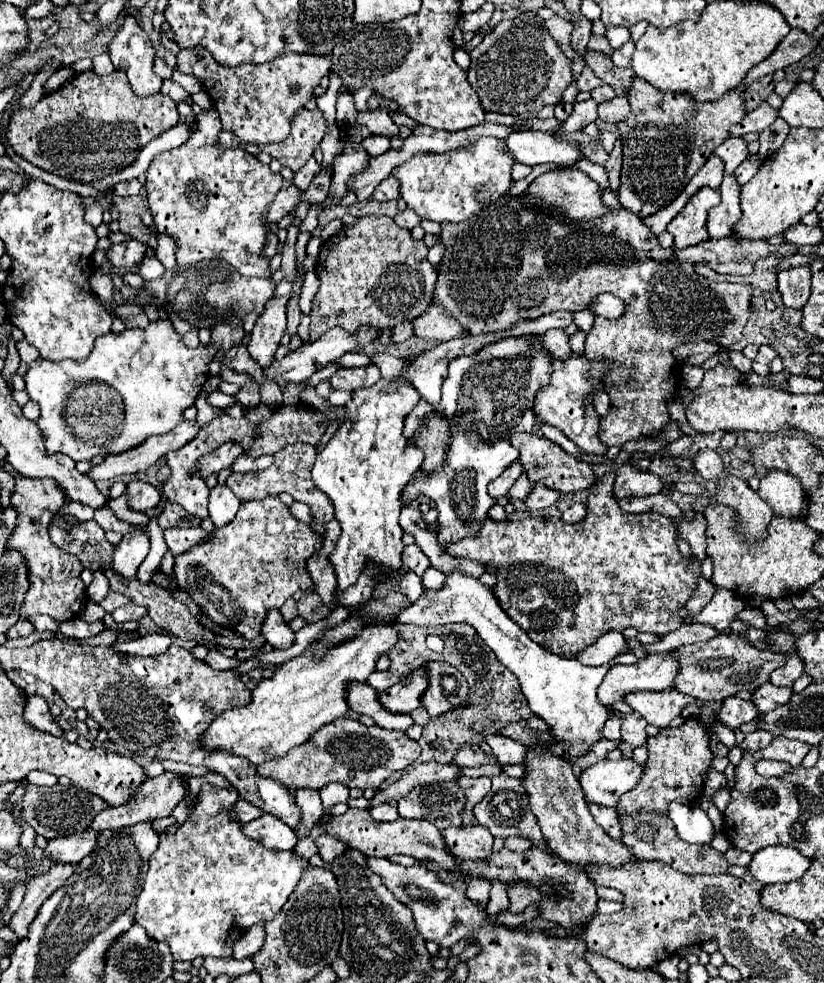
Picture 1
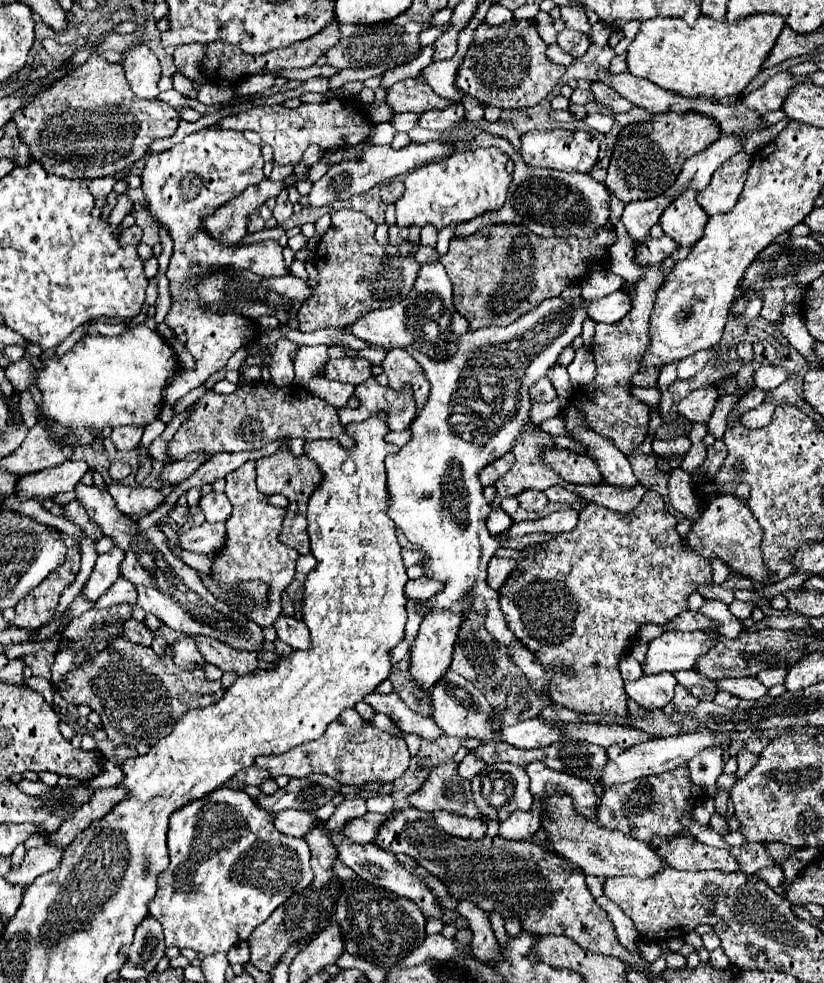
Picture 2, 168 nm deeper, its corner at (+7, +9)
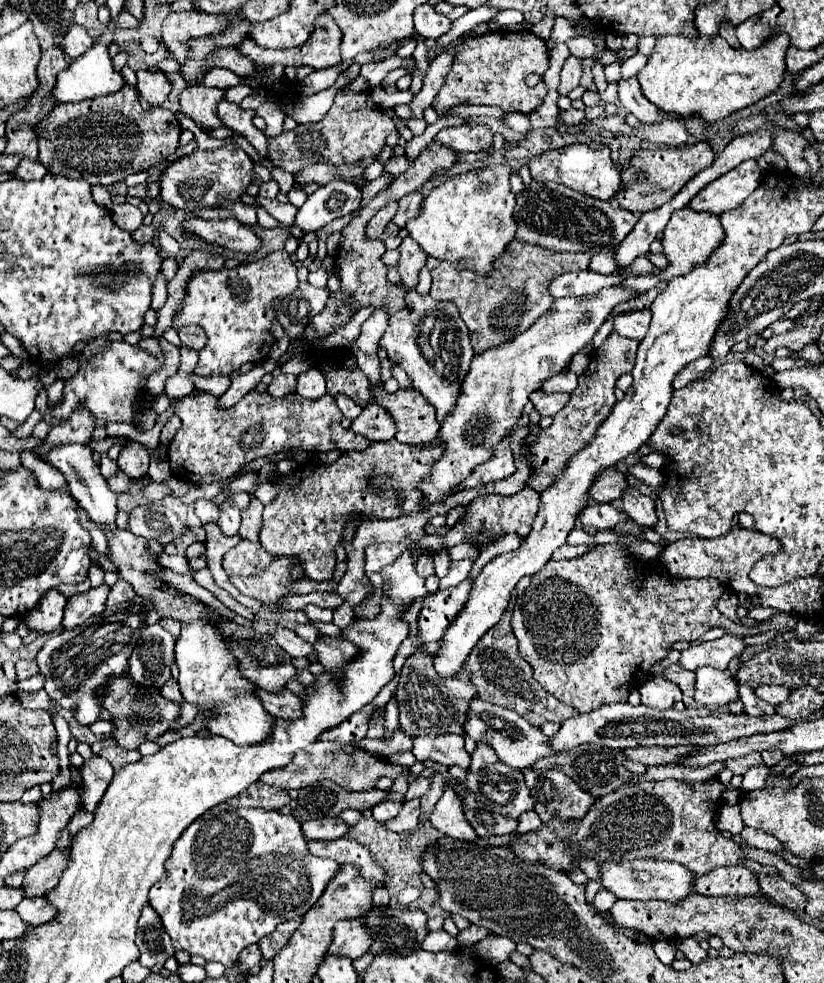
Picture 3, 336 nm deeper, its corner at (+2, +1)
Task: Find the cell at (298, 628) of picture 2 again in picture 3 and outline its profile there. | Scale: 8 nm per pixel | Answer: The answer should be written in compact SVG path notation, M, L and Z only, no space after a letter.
M323 634L313 644L313 650L317 654L317 660L327 670L333 670L333 672L337 672L347 660L353 660L353 656L357 656L357 648L353 644L349 644L347 640L323 636Z

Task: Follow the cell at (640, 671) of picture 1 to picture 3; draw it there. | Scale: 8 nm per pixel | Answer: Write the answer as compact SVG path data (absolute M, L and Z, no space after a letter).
M725 634L723 638L693 644L687 650L681 650L679 664L685 670L697 670L701 666L713 666L717 670L727 670L727 664L733 658L739 658L745 648L745 642L739 636Z

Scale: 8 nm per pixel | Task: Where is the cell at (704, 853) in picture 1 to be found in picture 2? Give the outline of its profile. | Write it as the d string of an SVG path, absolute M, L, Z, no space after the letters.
M678 836L664 844L664 840L654 840L652 848L656 848L664 860L676 870L722 870L722 872L738 872L738 862L728 850L712 848L696 840L688 840Z

